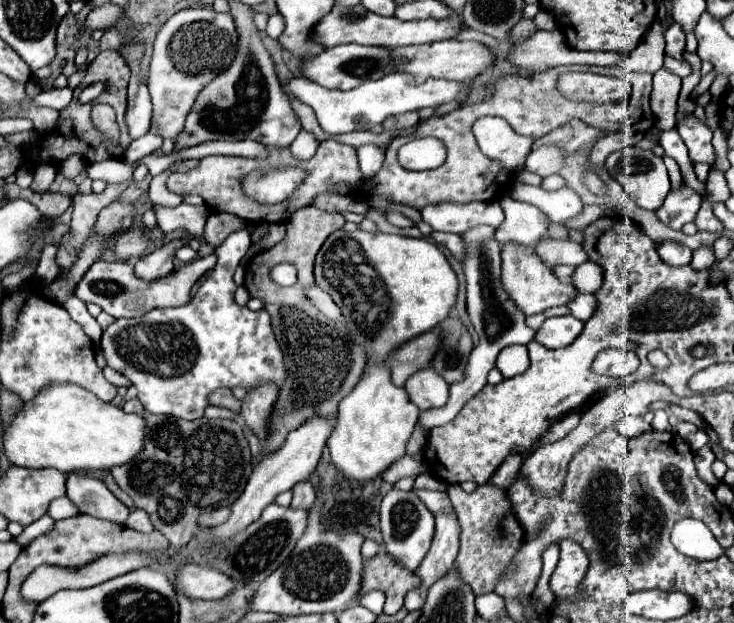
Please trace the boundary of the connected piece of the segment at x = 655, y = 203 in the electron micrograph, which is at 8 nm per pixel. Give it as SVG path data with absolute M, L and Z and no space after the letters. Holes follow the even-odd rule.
M630 147L624 151L610 153L606 159L606 169L608 169L610 177L614 177L622 185L622 189L628 193L628 197L640 209L658 211L670 191L670 181L668 181L668 171L664 167L664 161L660 157L656 157L652 151L642 151L642 149ZM638 183L640 183L640 187L638 187Z

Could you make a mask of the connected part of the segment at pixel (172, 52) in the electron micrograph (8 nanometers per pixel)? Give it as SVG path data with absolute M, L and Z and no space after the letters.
M194 7L194 9L182 9L166 21L166 25L160 29L154 41L154 53L152 53L152 63L148 71L148 89L150 89L152 105L154 105L152 129L156 129L162 139L172 139L174 143L178 141L178 135L184 129L184 121L188 113L192 111L192 105L196 97L200 95L200 91L212 79L216 79L218 73L226 71L232 65L236 57L236 43L238 43L238 33L230 13L216 13L214 9Z

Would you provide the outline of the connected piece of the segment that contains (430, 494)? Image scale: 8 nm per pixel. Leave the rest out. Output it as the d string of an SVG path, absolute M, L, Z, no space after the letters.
M416 491L416 495L424 501L424 505L436 515L436 513L452 513L452 505L448 499L448 493L444 491Z

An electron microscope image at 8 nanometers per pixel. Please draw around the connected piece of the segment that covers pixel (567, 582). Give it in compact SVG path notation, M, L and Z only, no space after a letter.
M562 539L558 547L560 559L550 577L550 589L560 599L572 599L578 595L578 585L588 571L588 555L570 539Z

